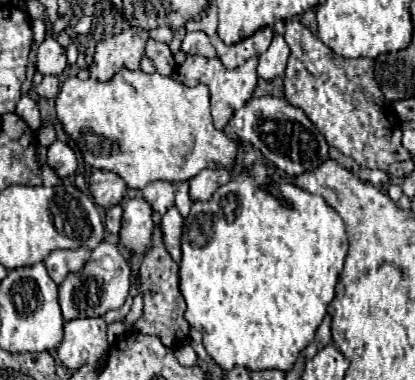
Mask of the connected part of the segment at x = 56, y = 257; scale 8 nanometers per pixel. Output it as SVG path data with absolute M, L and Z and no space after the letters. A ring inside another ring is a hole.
M78 248L78 250L54 250L46 260L44 266L48 270L48 276L60 284L68 272L78 272L82 270L82 266L88 260L88 252L86 248Z

